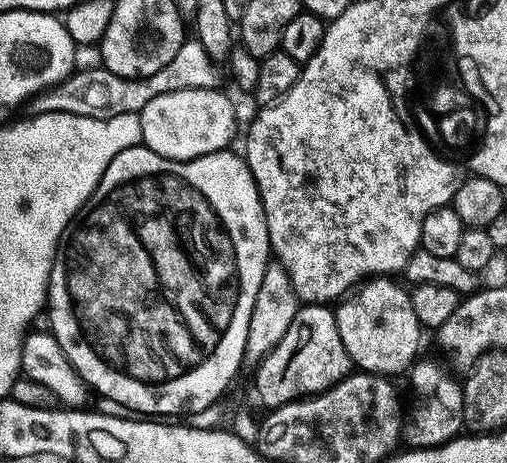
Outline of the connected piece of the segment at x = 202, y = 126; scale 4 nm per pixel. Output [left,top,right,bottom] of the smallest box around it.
[138,88,234,162]

